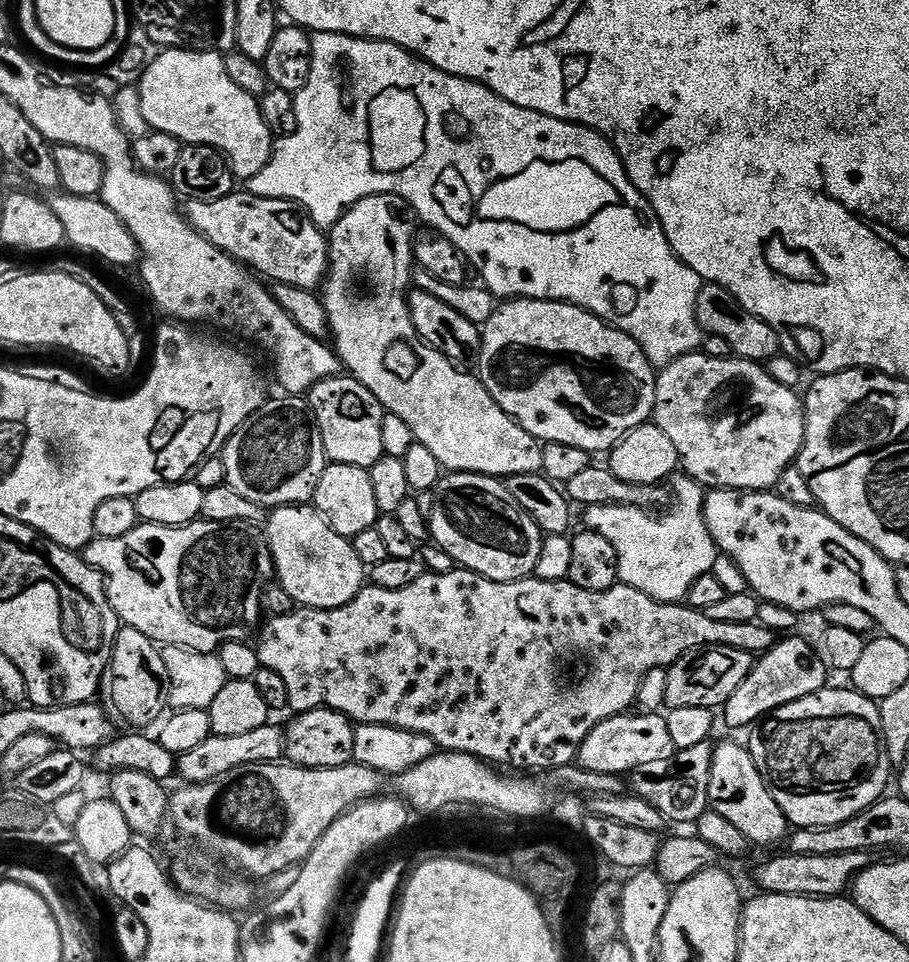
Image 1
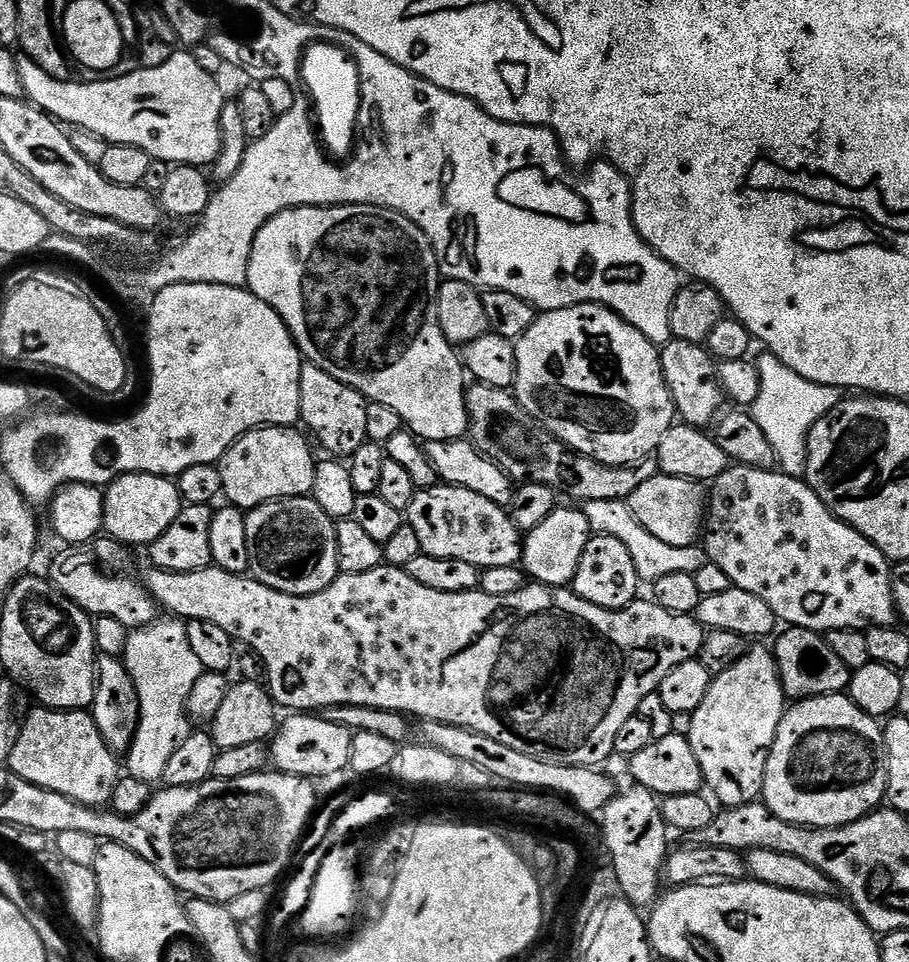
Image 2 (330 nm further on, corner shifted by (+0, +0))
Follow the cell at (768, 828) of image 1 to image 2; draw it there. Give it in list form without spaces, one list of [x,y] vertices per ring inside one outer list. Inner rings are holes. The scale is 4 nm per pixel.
[[[749,647],[743,658],[730,666],[730,670],[715,673],[706,698],[702,698],[702,702],[692,713],[692,725],[687,738],[694,750],[694,758],[698,758],[707,791],[717,801],[720,799],[724,808],[737,808],[761,799],[768,752],[772,749],[785,711],[786,697],[784,688],[780,685],[780,672],[776,669],[776,657],[769,649],[767,652],[764,648]]]

